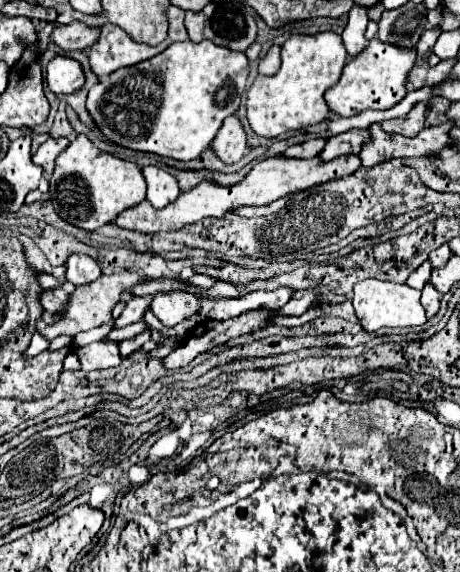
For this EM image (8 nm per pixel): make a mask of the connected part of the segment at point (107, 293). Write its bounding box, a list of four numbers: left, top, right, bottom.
[36,270,144,340]

